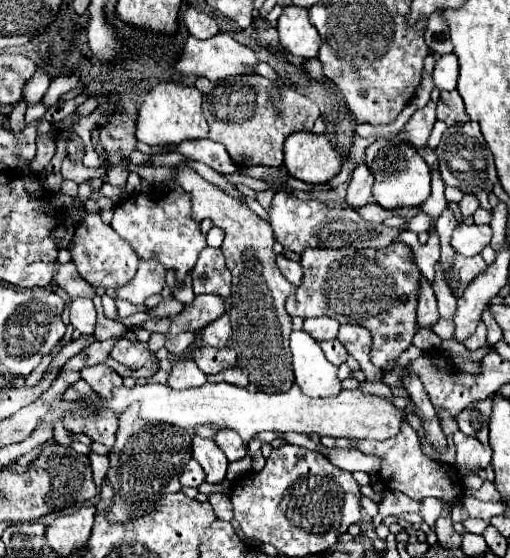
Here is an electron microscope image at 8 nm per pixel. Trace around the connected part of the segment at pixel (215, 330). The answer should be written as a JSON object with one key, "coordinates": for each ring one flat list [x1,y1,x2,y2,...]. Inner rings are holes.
{"coordinates":[[224,314,218,320,214,320,212,324,208,324,202,332,204,344,206,346,214,346,214,348,228,348,230,346,230,338,232,338,232,324,230,324,230,316]]}

